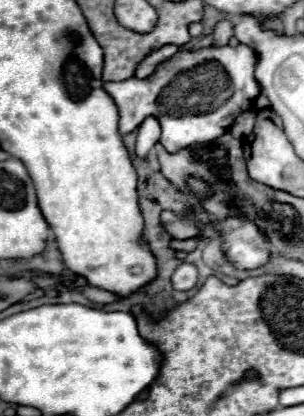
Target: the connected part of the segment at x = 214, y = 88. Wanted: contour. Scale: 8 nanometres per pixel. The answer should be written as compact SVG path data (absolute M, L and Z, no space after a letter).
M242 43L236 47L210 45L196 51L180 49L174 57L162 61L150 77L108 81L104 89L118 105L122 135L132 133L146 117L156 117L161 127L160 143L166 151L176 153L184 147L218 139L244 109L254 105L254 99L260 95L260 87L254 79L254 63L254 51Z

